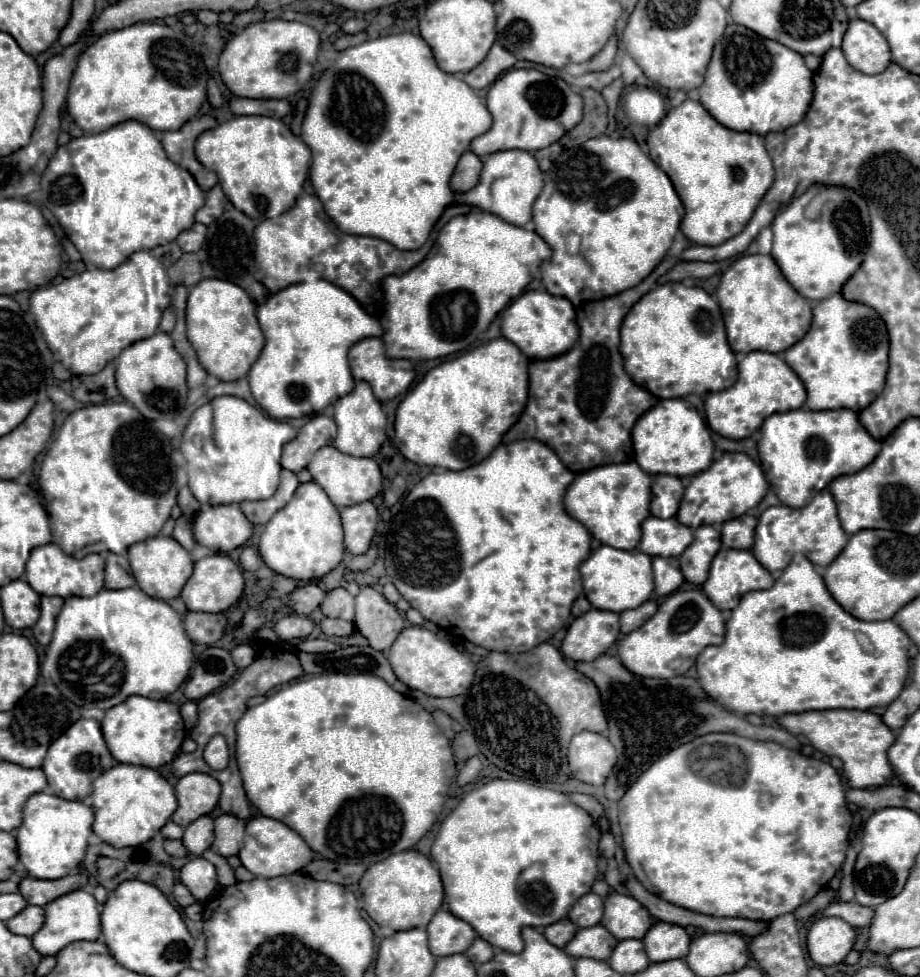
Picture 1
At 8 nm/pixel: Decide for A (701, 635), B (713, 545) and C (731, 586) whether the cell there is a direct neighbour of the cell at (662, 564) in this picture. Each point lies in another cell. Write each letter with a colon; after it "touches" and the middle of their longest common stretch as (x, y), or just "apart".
A: touches (670, 593)
B: touches (681, 570)
C: apart

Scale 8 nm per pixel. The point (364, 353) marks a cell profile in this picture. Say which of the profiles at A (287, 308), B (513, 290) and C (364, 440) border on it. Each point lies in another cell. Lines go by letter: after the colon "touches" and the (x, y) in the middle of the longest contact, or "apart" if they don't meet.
A: touches (349, 351)
B: touches (394, 357)
C: touches (370, 388)

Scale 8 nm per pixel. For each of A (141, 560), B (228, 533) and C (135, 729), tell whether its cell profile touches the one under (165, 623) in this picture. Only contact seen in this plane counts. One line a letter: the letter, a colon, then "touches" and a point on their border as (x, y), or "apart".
A: touches (151, 596)
B: apart
C: touches (134, 695)

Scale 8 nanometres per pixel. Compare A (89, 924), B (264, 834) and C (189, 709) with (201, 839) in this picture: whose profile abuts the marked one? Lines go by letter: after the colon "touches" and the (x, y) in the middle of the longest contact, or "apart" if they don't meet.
A: apart
B: apart
C: apart

